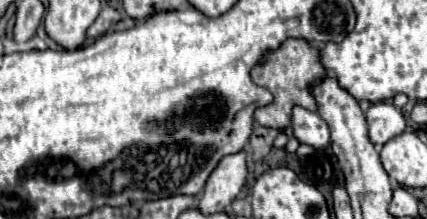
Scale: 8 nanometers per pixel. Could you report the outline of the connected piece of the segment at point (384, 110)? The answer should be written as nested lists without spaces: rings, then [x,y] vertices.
[[[390,102],[372,104],[366,112],[368,138],[372,144],[384,144],[406,130],[406,120],[402,112]]]

